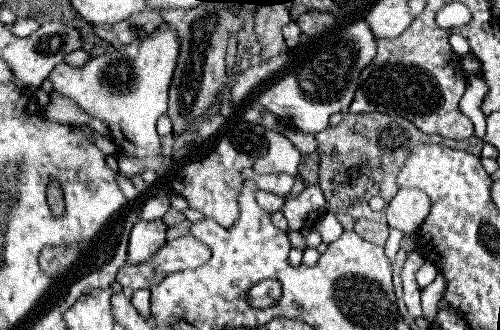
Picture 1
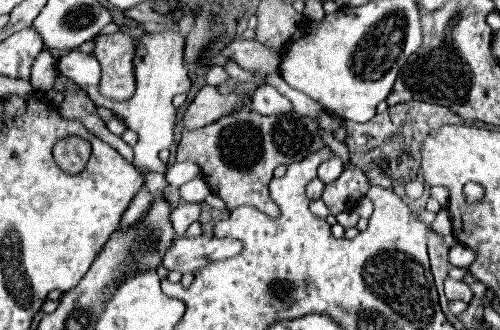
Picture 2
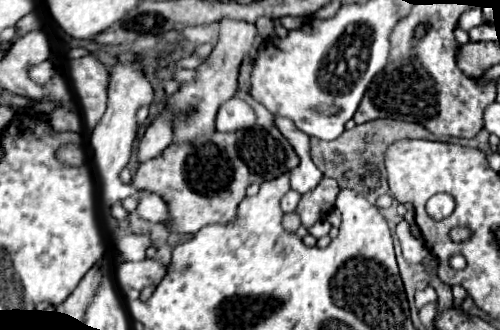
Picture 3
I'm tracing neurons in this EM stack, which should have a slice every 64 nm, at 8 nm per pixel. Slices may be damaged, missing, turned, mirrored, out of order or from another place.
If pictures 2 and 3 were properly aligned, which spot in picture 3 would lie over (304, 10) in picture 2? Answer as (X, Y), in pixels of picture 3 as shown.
(265, 22)

